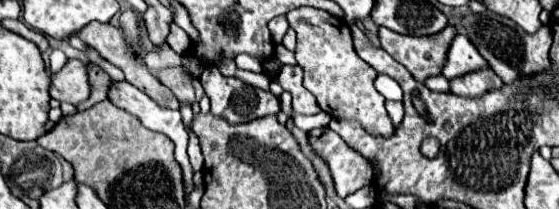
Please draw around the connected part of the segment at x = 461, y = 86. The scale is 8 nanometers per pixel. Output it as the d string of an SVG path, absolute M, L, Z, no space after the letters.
M484 69L484 71L476 71L476 73L468 73L464 77L452 79L450 91L460 95L460 97L476 99L492 89L502 89L502 85L504 83L500 81L500 77L492 69Z

